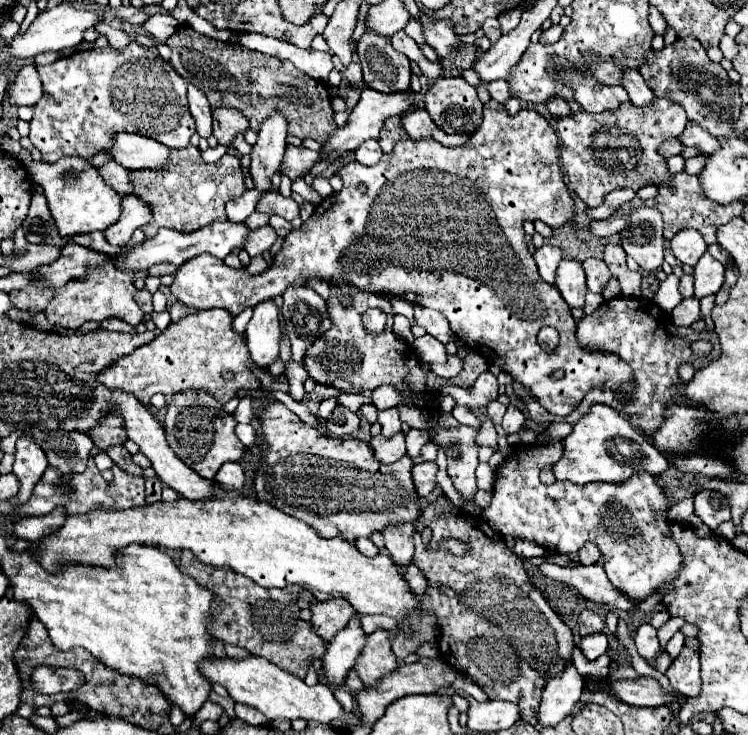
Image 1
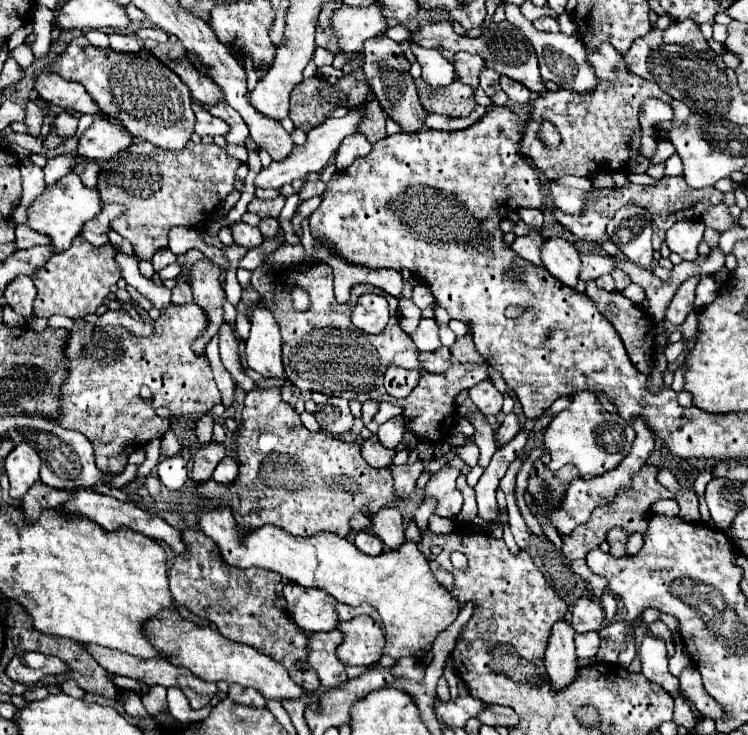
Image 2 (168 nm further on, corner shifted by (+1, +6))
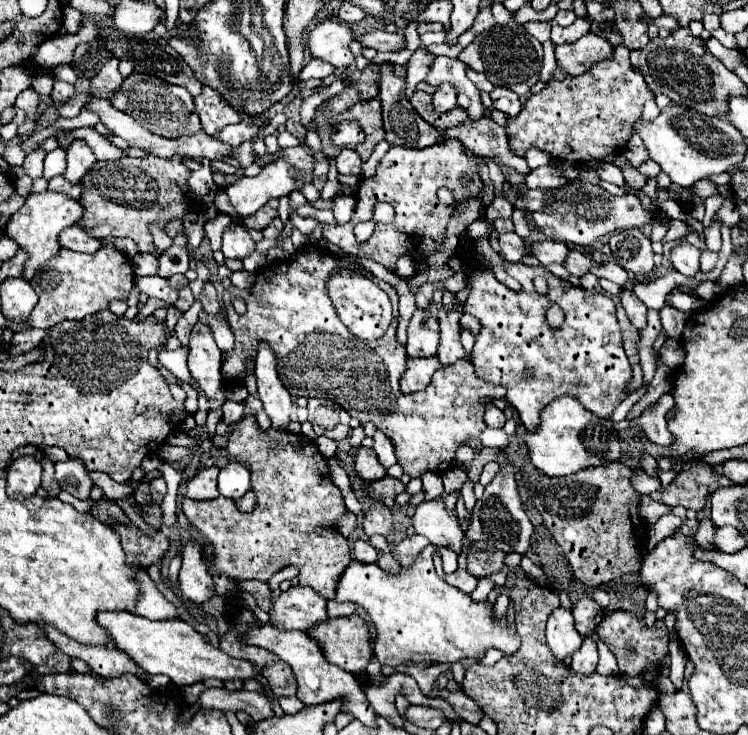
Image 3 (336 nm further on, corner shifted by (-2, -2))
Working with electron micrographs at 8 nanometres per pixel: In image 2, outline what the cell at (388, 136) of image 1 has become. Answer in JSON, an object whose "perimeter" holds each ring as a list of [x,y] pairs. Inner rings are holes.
{"perimeter":[[[371,98],[365,104],[365,120],[363,126],[359,128],[359,132],[363,132],[367,136],[369,142],[377,142],[381,138],[385,138],[385,118],[387,114],[383,114],[383,108],[379,106],[379,102],[375,102],[375,98]]]}

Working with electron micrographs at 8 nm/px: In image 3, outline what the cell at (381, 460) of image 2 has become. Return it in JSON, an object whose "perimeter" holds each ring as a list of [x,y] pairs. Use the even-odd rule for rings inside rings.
{"perimeter":[[[364,446],[354,456],[354,472],[356,472],[358,478],[362,478],[366,482],[380,480],[386,474],[386,470],[380,466],[374,450],[372,448],[364,448]]]}

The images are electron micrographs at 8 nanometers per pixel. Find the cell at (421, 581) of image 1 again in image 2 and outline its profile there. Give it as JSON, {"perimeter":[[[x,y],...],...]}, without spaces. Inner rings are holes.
{"perimeter":[[[431,564],[431,572],[435,574],[435,578],[437,578],[437,582],[441,584],[441,586],[445,586],[447,590],[451,590],[451,586],[453,586],[453,576],[447,572],[447,570],[443,570],[439,564]]]}

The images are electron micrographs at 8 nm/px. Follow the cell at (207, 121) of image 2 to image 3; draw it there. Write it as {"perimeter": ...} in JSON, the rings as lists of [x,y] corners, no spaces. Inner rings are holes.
{"perimeter":[[[248,118],[248,120],[242,120],[242,122],[234,124],[234,126],[226,126],[218,134],[218,138],[222,142],[228,142],[230,146],[240,146],[246,140],[252,140],[256,134],[258,134],[258,126]]]}

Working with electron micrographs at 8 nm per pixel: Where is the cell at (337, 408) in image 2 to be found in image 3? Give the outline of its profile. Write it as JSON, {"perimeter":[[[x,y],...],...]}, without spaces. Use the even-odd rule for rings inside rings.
{"perimeter":[[[320,398],[308,400],[308,420],[318,436],[326,436],[332,440],[348,438],[350,434],[350,414],[334,402],[326,402]]]}

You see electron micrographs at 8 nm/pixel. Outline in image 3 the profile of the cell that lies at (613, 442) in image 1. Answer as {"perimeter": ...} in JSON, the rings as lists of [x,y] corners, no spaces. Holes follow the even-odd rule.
{"perimeter":[[[564,396],[550,402],[540,414],[536,432],[526,434],[528,458],[536,470],[546,476],[568,476],[588,466],[608,464],[620,458],[620,440],[616,430],[594,430],[594,414],[588,412],[576,398]]]}

